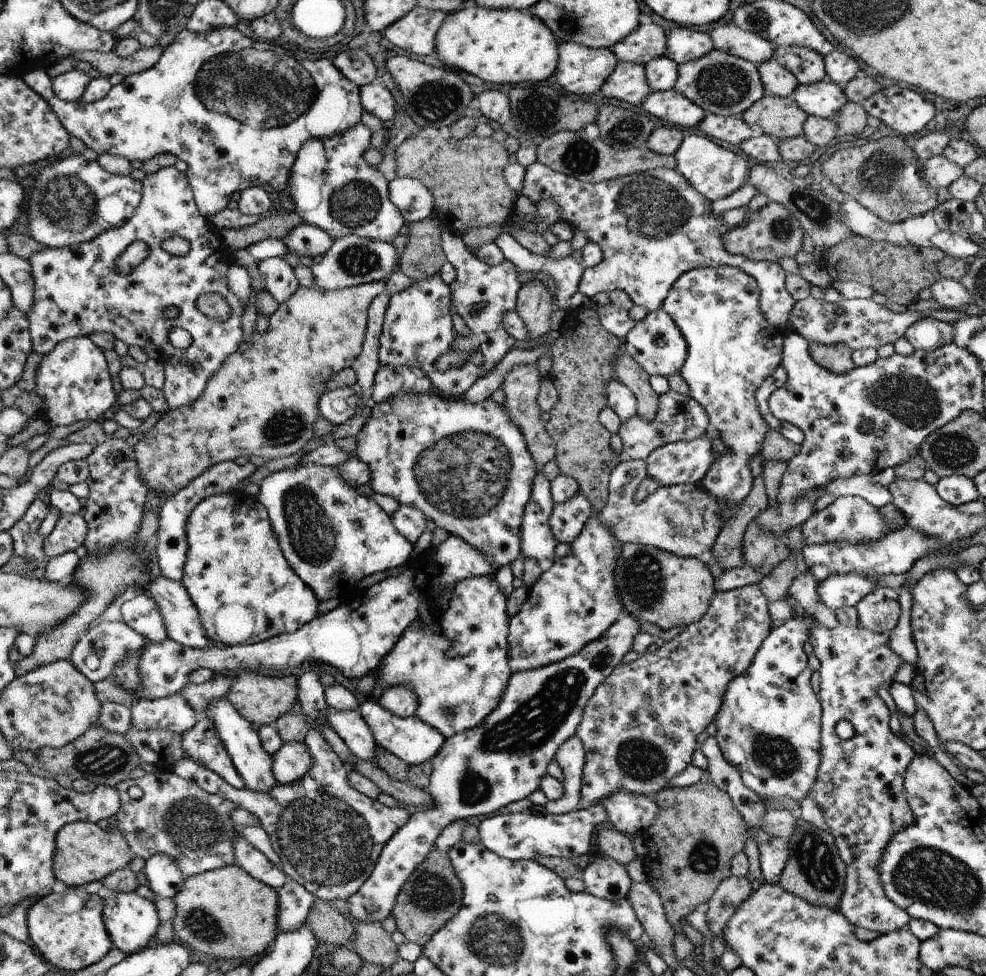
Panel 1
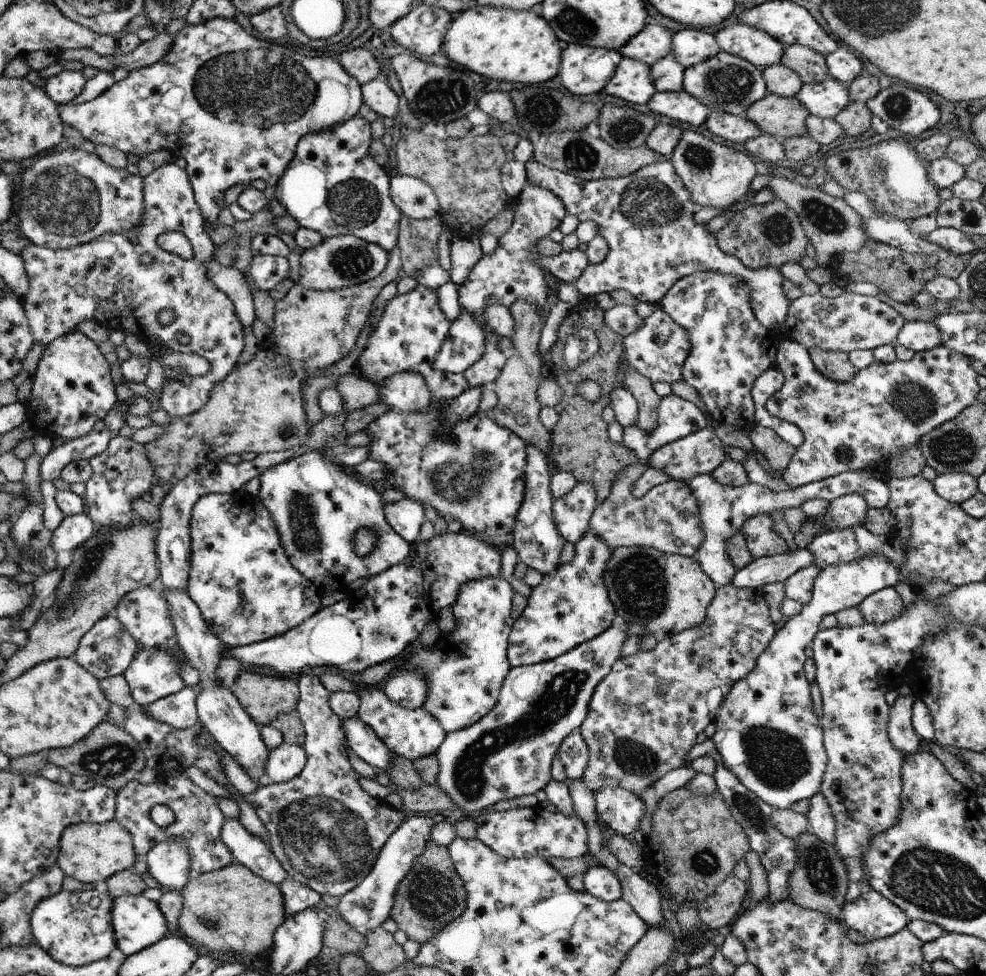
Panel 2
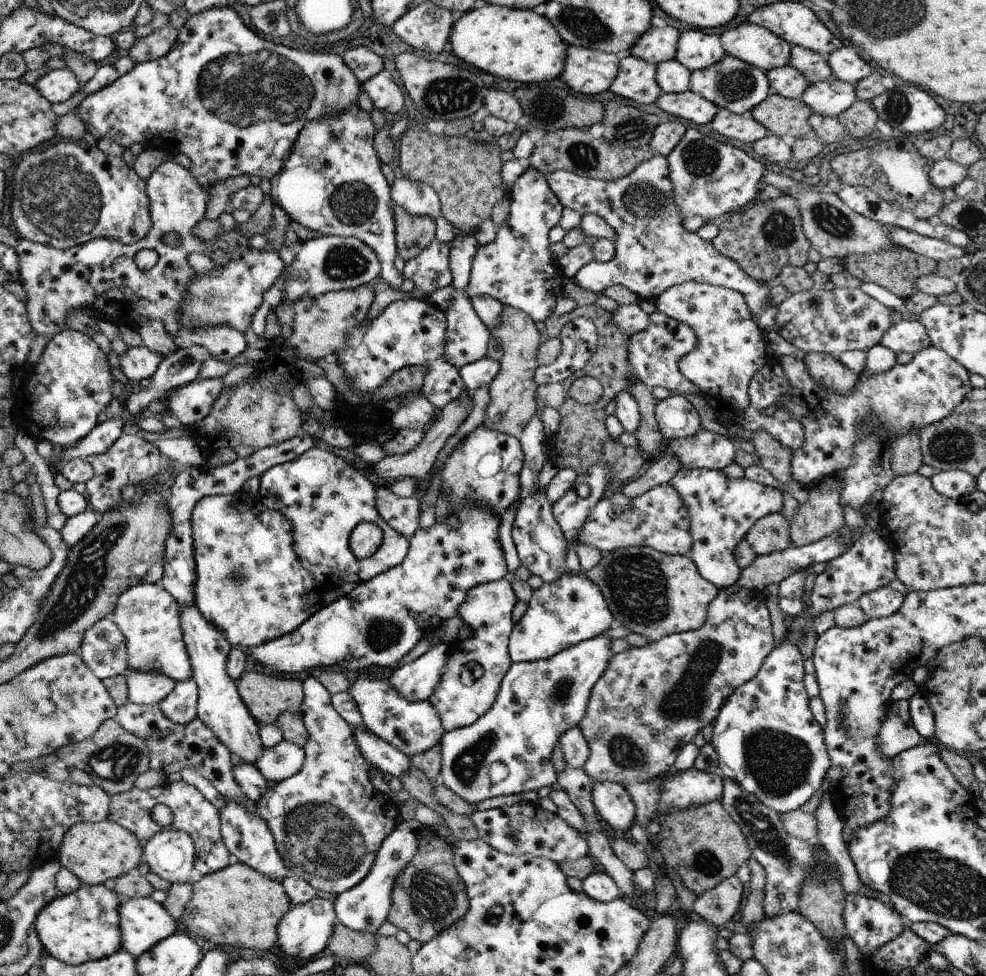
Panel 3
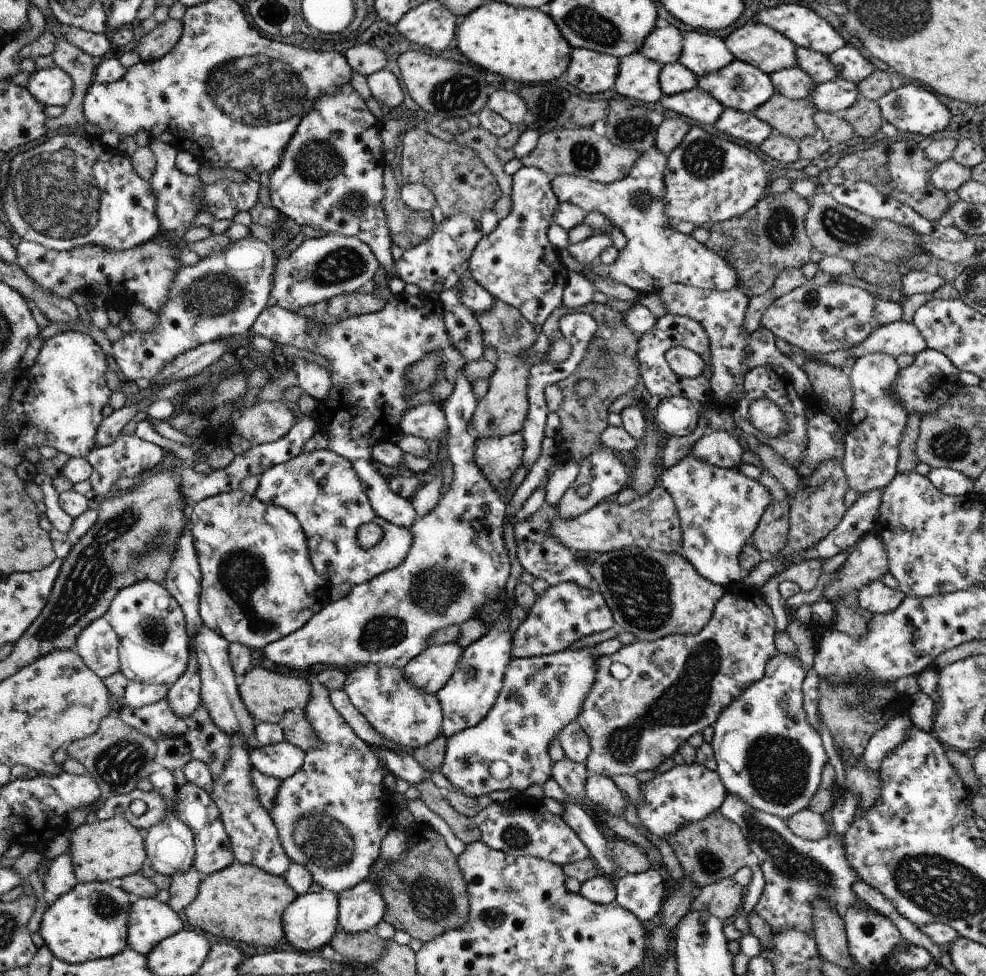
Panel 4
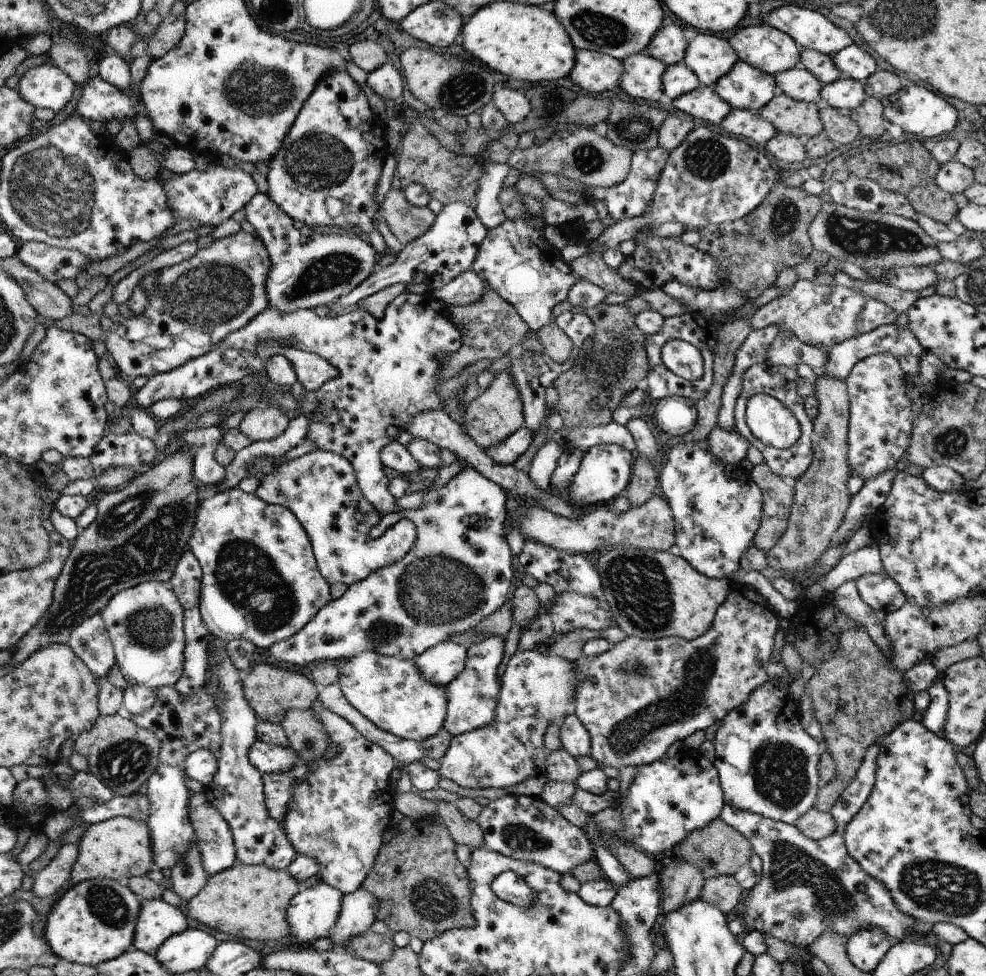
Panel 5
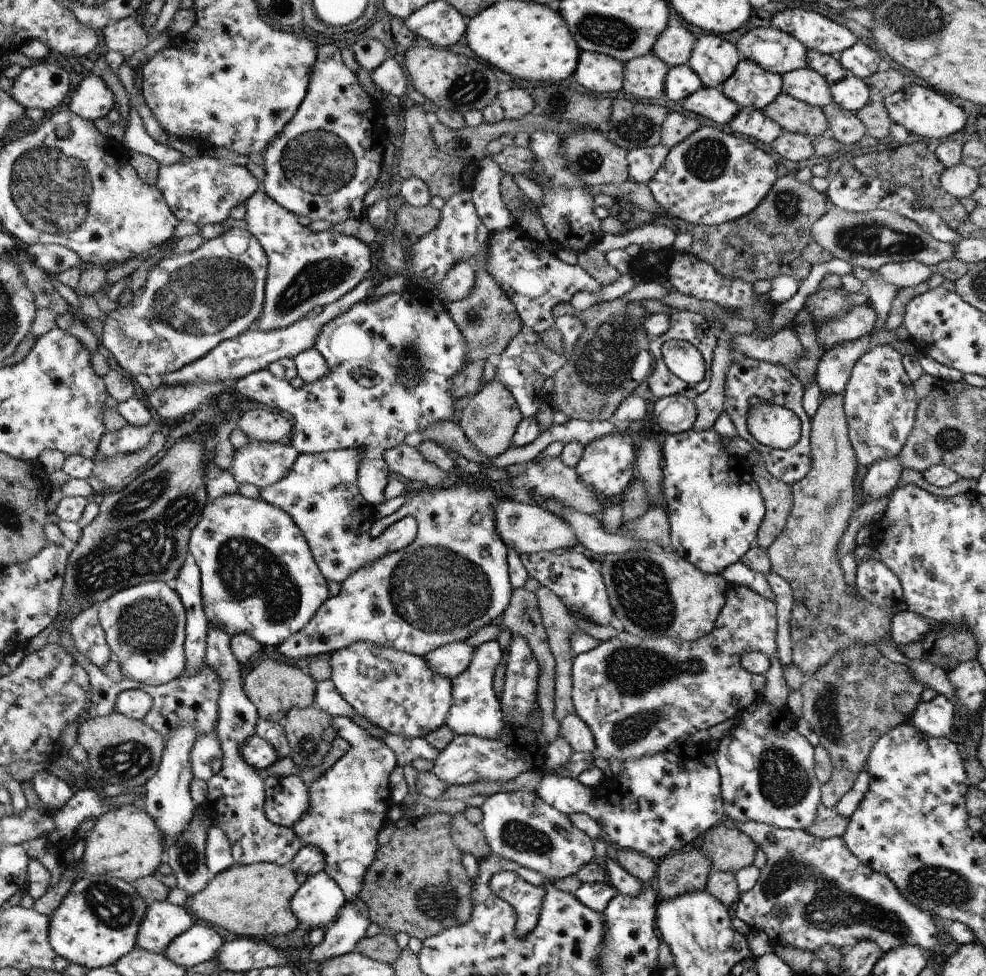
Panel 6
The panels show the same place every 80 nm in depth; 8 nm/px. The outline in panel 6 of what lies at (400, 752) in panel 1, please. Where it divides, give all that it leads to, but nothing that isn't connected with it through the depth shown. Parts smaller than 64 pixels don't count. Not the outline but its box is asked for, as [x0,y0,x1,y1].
[329,641,453,738]

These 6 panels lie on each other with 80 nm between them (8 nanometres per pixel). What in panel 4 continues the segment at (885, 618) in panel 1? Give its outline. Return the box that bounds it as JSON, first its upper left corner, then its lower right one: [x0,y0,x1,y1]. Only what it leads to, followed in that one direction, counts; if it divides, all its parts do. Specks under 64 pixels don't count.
[858,581,905,614]

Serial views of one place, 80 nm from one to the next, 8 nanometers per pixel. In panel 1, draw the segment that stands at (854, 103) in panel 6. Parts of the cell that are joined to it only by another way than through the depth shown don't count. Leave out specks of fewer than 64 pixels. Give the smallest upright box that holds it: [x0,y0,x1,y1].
[792,79,848,119]

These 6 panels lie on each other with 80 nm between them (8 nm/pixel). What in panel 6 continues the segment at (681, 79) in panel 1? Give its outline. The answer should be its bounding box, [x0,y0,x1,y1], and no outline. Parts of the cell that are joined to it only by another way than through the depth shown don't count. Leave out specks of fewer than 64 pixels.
[720,58,782,111]

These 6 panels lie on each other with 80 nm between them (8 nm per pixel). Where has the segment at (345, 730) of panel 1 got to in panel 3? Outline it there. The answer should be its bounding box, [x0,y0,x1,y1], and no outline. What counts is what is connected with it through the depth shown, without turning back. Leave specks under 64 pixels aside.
[353,727,412,778]

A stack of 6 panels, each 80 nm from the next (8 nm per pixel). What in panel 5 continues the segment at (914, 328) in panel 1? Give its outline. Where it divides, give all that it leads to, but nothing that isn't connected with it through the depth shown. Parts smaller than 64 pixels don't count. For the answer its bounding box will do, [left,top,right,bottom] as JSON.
[821,323,924,380]

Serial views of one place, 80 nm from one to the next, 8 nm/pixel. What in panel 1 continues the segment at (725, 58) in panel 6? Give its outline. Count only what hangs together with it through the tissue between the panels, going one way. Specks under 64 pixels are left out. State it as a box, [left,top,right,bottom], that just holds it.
[663,26,714,65]

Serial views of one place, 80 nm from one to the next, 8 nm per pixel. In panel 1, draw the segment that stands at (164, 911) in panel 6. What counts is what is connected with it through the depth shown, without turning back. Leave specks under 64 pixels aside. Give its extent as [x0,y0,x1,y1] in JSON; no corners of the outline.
[104,891,160,954]

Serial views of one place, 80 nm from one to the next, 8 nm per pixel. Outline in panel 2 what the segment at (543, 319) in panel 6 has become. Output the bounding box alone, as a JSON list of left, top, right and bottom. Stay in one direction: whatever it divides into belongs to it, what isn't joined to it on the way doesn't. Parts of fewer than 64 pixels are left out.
[458,182,567,328]

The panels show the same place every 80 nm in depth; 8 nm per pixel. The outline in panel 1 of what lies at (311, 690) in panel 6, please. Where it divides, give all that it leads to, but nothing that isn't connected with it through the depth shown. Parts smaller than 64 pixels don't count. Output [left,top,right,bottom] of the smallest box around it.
[225,670,300,725]

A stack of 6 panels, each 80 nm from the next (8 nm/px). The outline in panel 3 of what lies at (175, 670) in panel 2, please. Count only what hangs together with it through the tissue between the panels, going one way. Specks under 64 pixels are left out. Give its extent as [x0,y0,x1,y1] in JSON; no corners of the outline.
[126,671,176,705]

